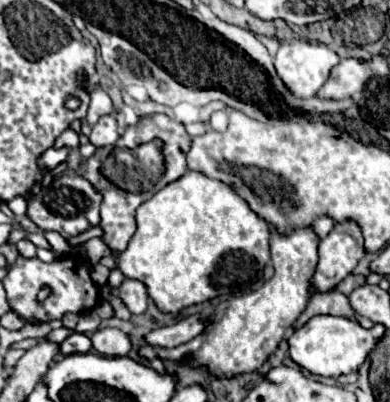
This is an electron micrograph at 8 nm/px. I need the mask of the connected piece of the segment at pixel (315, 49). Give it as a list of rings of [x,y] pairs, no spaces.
[[[289,40],[281,42],[277,54],[275,54],[275,70],[277,76],[283,80],[283,84],[289,88],[289,92],[297,98],[311,98],[319,92],[321,84],[329,78],[329,72],[335,64],[339,64],[341,58],[325,44],[311,44],[307,40]]]

